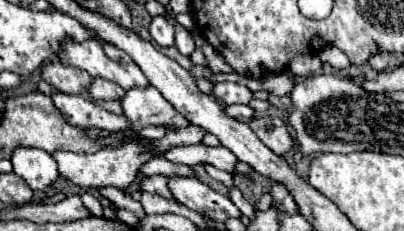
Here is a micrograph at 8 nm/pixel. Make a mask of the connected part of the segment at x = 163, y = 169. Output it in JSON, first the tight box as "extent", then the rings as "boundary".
{"extent":[142,155,192,175],"boundary":[[[162,155],[146,161],[142,165],[142,175],[192,175],[192,169],[186,167],[186,165],[176,165],[176,163],[170,163],[168,159],[162,159]]]}

